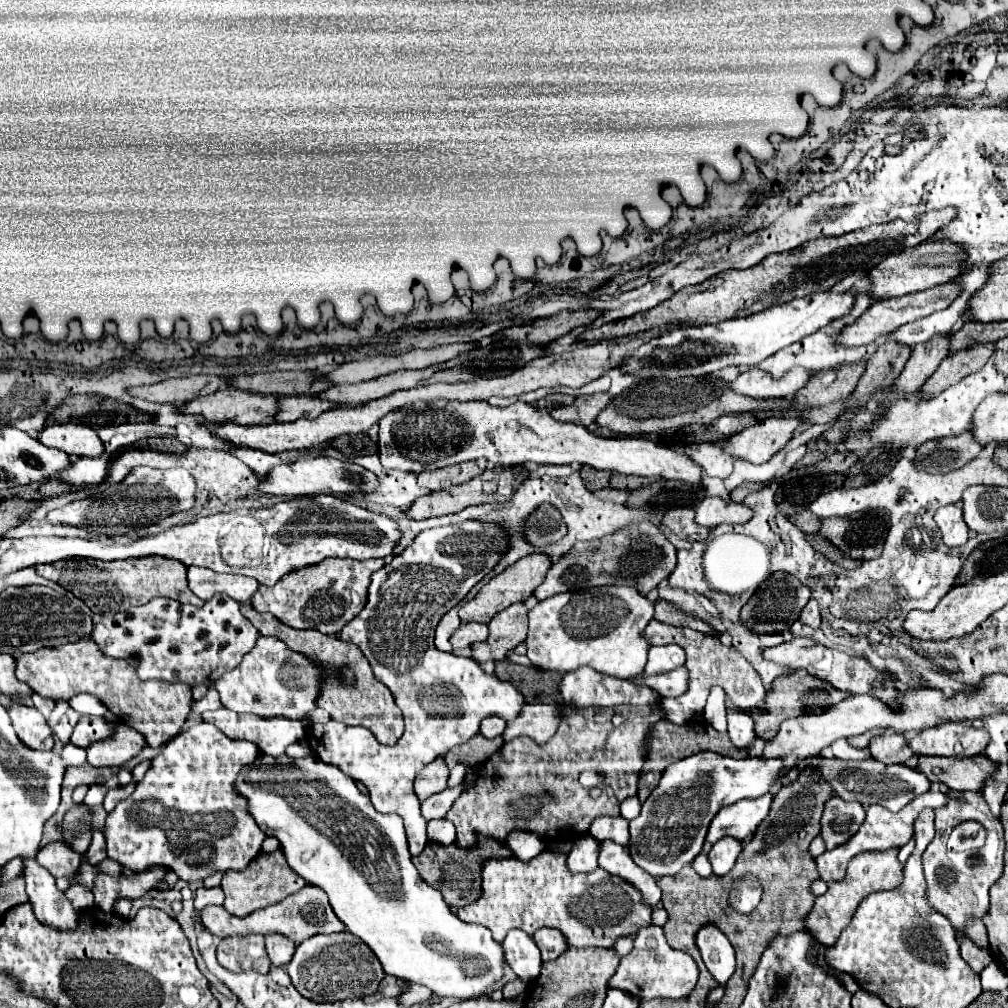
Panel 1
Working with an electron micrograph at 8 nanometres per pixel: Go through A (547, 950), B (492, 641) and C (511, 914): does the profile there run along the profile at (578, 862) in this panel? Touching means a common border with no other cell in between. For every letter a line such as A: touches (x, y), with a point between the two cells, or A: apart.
A: apart
B: apart
C: touches (577, 872)

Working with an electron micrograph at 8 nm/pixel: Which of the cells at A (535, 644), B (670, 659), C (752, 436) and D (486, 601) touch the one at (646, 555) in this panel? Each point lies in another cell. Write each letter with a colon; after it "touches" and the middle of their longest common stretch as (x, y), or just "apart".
A: touches (596, 587)
B: apart
C: apart
D: touches (544, 579)

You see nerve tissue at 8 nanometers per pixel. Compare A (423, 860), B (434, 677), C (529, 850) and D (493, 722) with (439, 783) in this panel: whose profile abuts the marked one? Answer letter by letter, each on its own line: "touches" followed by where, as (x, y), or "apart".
A: apart
B: touches (418, 773)
C: apart
D: apart

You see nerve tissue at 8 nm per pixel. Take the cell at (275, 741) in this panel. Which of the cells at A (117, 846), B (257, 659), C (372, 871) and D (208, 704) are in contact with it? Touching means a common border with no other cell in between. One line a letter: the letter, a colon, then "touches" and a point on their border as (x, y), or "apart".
A: touches (233, 738)
B: touches (267, 717)
C: touches (272, 755)
D: touches (211, 711)

